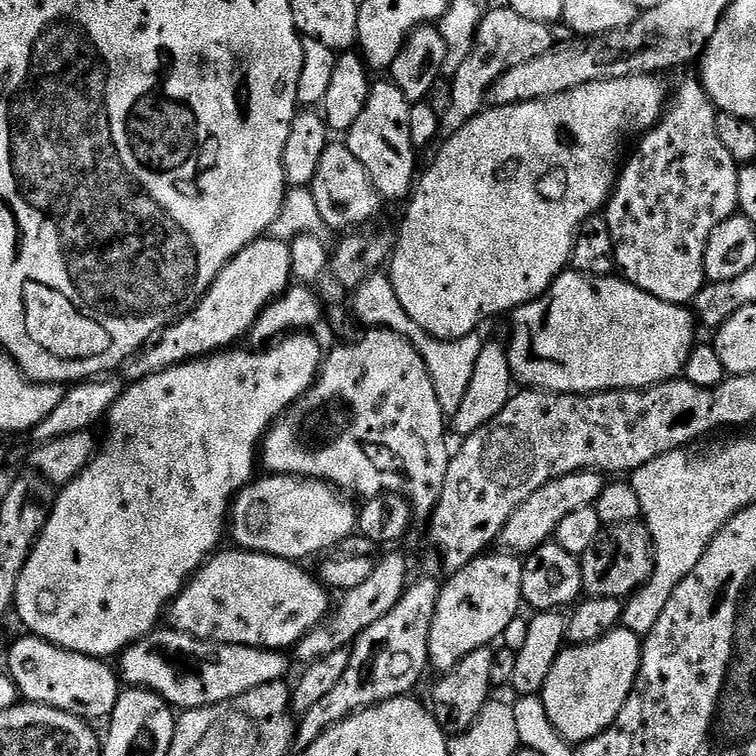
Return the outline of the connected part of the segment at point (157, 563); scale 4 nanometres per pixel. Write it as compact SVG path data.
M290 334L285 338L280 338L275 341L271 346L265 347L263 350L252 350L256 352L236 352L237 350L221 350L213 355L203 357L198 360L190 360L186 364L179 364L173 368L167 368L165 372L155 372L152 376L141 376L129 388L125 387L121 391L120 396L112 403L112 409L109 410L106 417L106 425L108 424L108 441L103 441L102 447L93 456L92 461L86 466L86 470L82 470L82 474L78 474L78 478L74 478L68 484L63 485L59 489L56 497L56 504L52 507L50 518L46 522L46 526L40 532L40 537L36 539L36 546L32 549L30 558L26 562L26 566L22 566L22 574L18 578L18 586L16 587L16 602L14 605L15 615L20 615L20 620L25 624L27 631L33 636L41 636L43 640L48 640L52 644L57 644L60 648L65 648L71 652L78 654L86 654L87 656L95 656L97 658L112 658L117 654L135 644L137 640L143 640L144 637L149 636L151 632L157 627L156 624L160 620L160 615L165 615L166 609L171 605L172 601L176 599L178 593L188 585L189 580L192 579L199 568L208 560L211 560L214 553L221 547L220 539L225 539L226 529L230 524L230 505L235 500L242 489L252 483L254 477L257 475L256 464L258 468L258 449L261 447L262 441L268 435L268 429L300 399L308 393L312 385L316 382L316 377L320 374L321 365L324 362L326 355L325 349L320 349L318 341L312 337L312 334Z

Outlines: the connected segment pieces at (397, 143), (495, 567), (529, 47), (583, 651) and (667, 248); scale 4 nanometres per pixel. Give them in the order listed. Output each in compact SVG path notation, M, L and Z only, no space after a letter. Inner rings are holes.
M373 83L365 109L346 133L349 150L354 154L354 158L358 158L358 162L362 162L362 166L366 166L366 174L370 174L374 186L385 201L407 201L418 180L418 150L412 145L410 138L411 109L412 104L406 98L406 94L398 90L396 84Z
M496 550L480 556L443 581L434 622L430 622L428 643L428 663L433 669L437 668L437 673L454 670L466 654L495 645L503 637L506 626L522 612L523 569L524 560L519 555Z
M489 7L485 11L484 17L480 19L474 46L470 50L470 58L466 58L466 62L462 62L462 66L458 66L458 74L450 77L452 93L448 96L448 109L443 109L442 112L441 133L445 137L453 136L459 128L466 126L466 122L470 122L478 113L483 112L489 88L508 70L522 66L522 62L534 62L534 58L557 47L558 41L568 42L573 39L573 36L574 34L569 28L563 26L555 28L551 24L522 18L522 14L518 14L513 8ZM556 30L557 32L555 32ZM556 36L560 40L556 40Z
M620 626L598 642L561 648L542 693L546 714L560 736L579 746L612 725L636 681L641 647L641 637Z
M699 79L684 80L671 93L664 114L651 132L639 137L636 153L621 167L616 187L603 209L604 220L614 238L614 254L619 275L662 302L691 305L705 286L704 259L706 242L717 226L738 212L738 174L736 160L730 158L726 146L718 139L718 109L706 94Z

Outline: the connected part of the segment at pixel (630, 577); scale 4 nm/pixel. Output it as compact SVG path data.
M640 520L609 524L594 538L594 546L578 557L584 592L589 597L614 598L623 601L637 592L654 574L656 547L647 524Z

